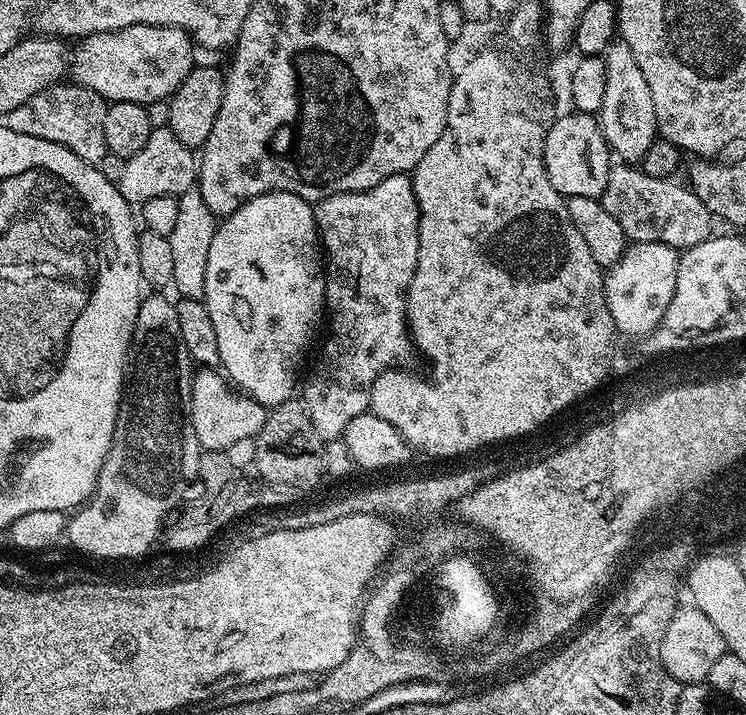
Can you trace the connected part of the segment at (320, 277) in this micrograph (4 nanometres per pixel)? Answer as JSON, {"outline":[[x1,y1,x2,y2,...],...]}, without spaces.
{"outline":[[267,192,258,198,250,198,234,214,223,217,217,223,214,242,210,242,210,254,206,257,206,290,204,291,204,305,210,314,210,322,214,322,214,334,218,337,218,354,220,355,219,367,223,375,245,396,257,400,259,404,271,410,282,402,293,399,295,390,298,388,298,376,296,371,316,336,316,327,321,327,326,316,326,305,324,303,324,277,326,275,326,264,322,259,322,241,316,230,316,214,313,205,307,200,298,198,292,192]]}

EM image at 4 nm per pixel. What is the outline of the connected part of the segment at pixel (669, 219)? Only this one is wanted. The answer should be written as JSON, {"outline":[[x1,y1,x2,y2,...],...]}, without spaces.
{"outline":[[616,162,608,169,606,190,598,199,609,214,614,214,614,218,618,218,618,226,622,226,629,241,637,244,665,244,683,250,690,246,698,246,698,242,706,242,713,235,714,217,710,210,706,210,706,206,702,206,702,198,698,198,698,194,694,194,692,189,683,183,676,183,675,179,650,178,650,174,631,163]]}

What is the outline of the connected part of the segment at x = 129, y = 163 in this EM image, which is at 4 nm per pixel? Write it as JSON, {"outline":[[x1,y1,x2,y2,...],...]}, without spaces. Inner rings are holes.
{"outline":[[166,126,153,127,150,138,146,138,146,146,138,150,138,154,127,157,126,166,118,185,122,198,133,206,150,202,150,198,163,196,180,197,183,192,193,191,198,184,198,156,193,149,182,146,174,130]]}

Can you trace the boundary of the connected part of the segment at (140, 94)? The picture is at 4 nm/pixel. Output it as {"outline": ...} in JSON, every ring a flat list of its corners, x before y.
{"outline":[[126,26,122,30,90,34,77,44,80,45,70,52,71,83,86,86,113,104,134,102,153,106,159,100,167,101,194,67,191,36,170,26]]}

